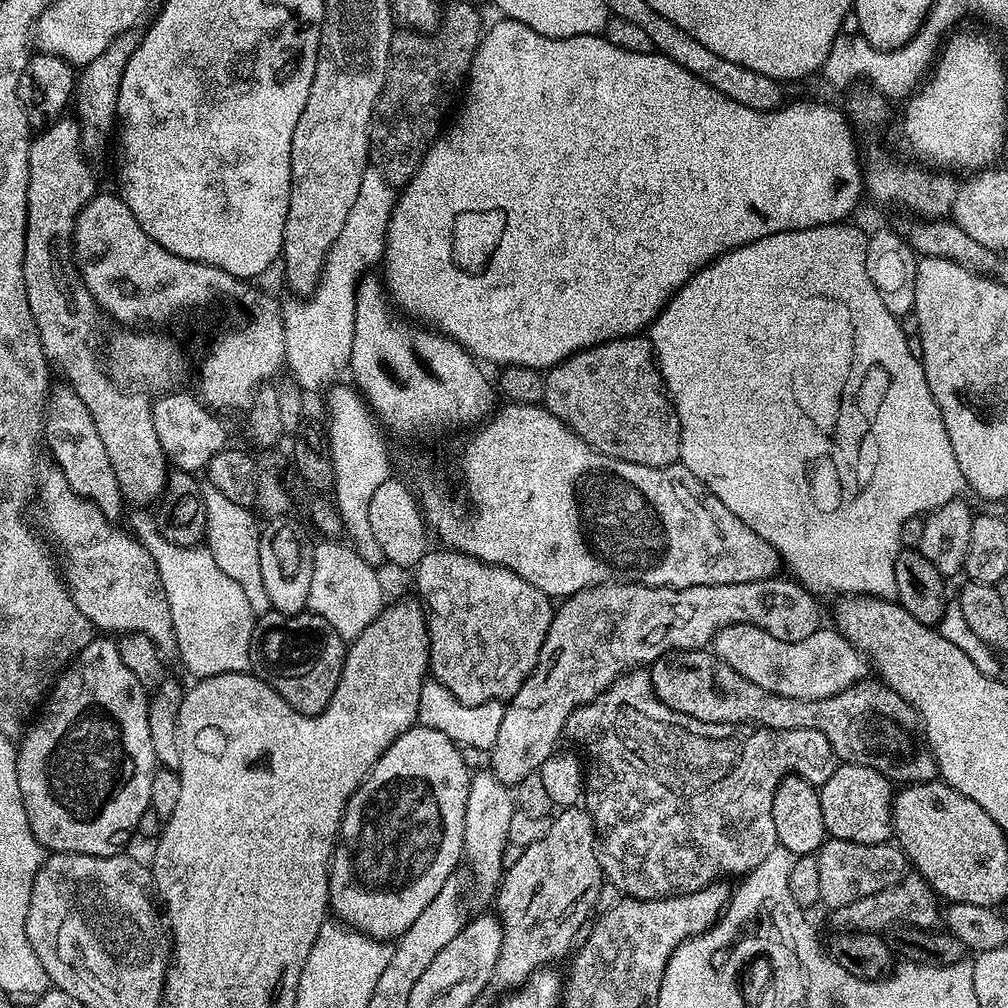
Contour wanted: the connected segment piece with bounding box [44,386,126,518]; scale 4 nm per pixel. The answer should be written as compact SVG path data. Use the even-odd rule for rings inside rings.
M70 386L53 387L48 394L48 409L44 412L44 444L52 451L58 470L63 473L68 485L80 496L90 501L102 514L115 518L126 508L124 495L120 492L114 466L106 458L106 446L102 446L102 437L94 426L90 410L86 410L78 394Z

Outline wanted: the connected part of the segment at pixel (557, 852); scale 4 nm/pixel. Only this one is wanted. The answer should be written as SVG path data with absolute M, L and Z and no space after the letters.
M565 807L557 811L547 821L547 828L542 838L525 847L519 854L521 856L513 864L511 861L507 865L494 897L494 905L496 904L497 908L495 911L504 931L494 980L497 985L500 983L504 990L519 988L537 970L556 962L552 960L558 960L564 955L567 957L573 951L582 929L593 915L592 907L600 896L600 880L602 884L596 828L592 824L592 817L583 807Z

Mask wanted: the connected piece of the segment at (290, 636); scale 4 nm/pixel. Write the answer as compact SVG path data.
M307 610L296 616L265 612L253 623L250 671L265 680L296 712L318 716L330 702L340 681L346 641L320 616Z

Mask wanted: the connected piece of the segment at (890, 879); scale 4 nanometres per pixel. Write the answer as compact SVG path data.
M828 838L815 857L818 862L820 904L828 910L858 902L858 898L866 898L866 894L878 894L878 890L893 888L906 875L906 857L892 842L863 844Z

